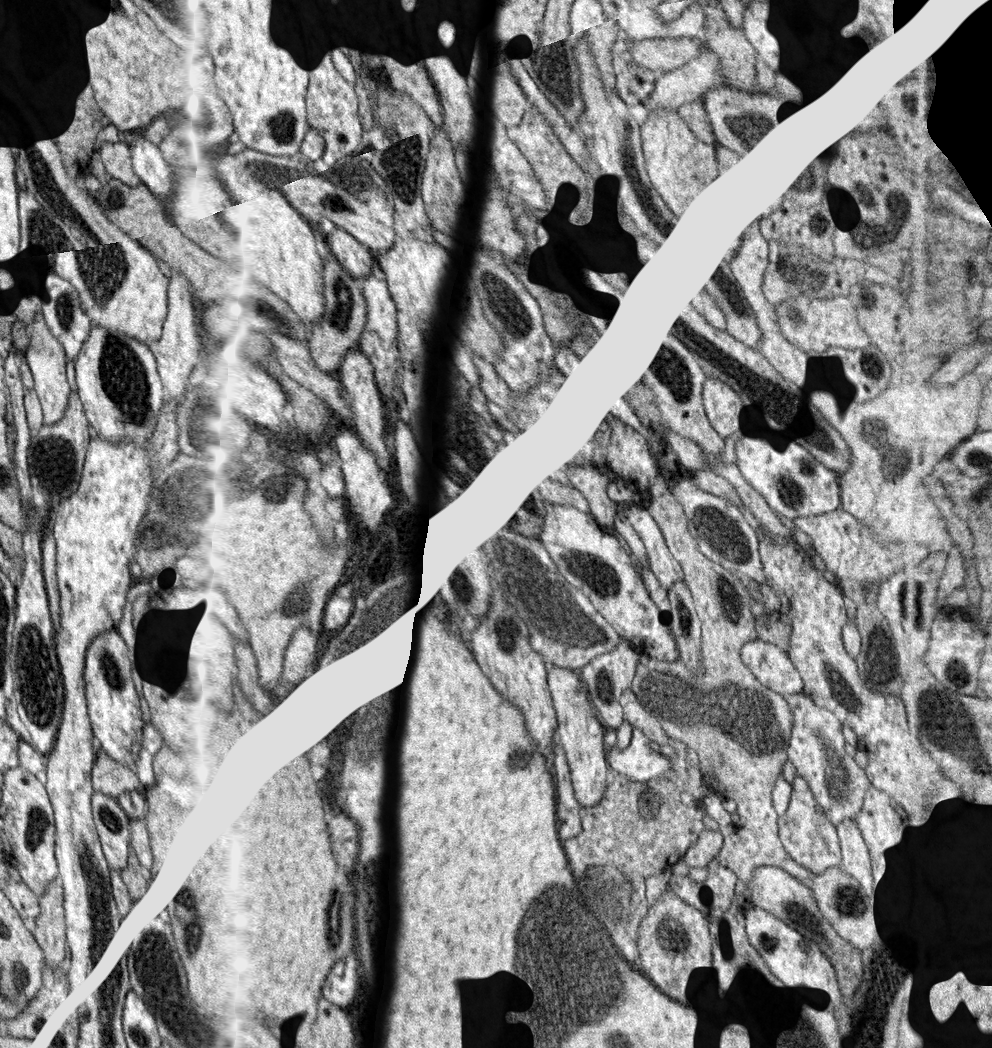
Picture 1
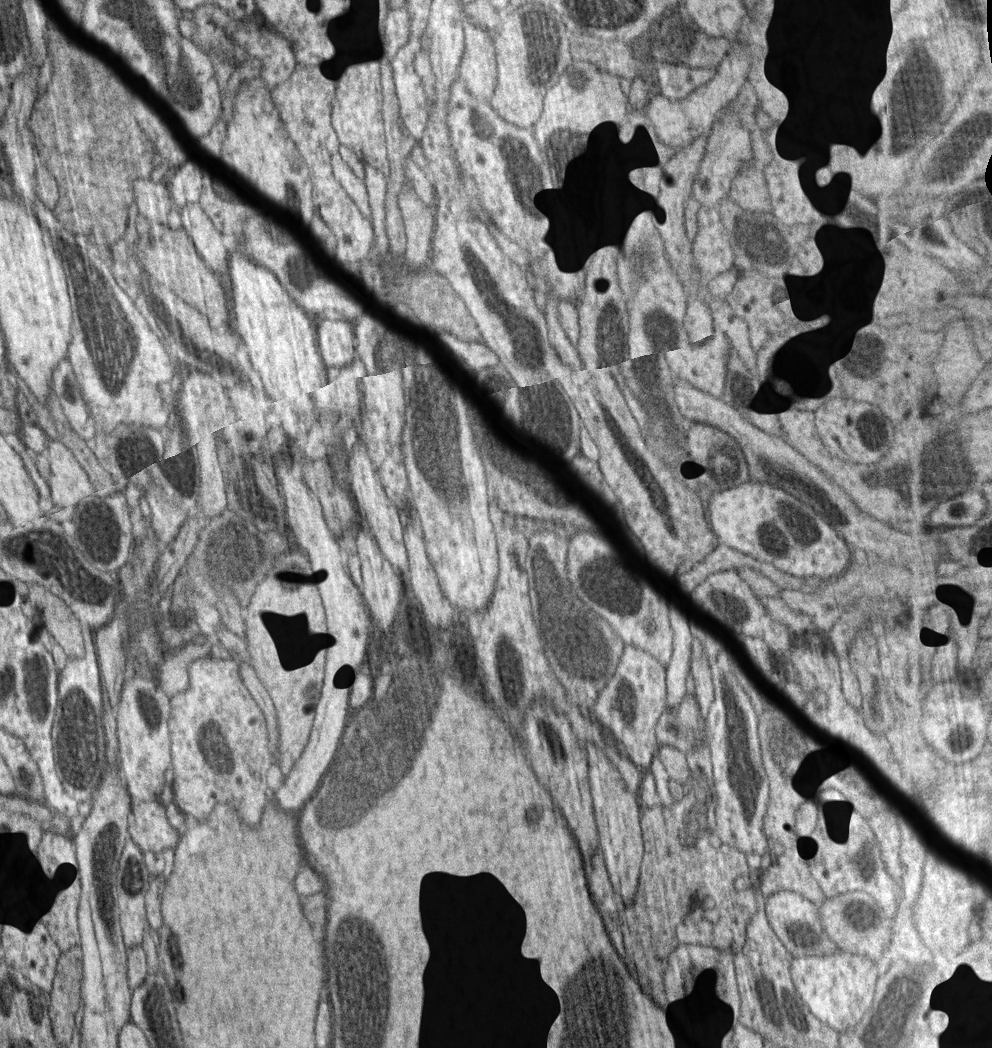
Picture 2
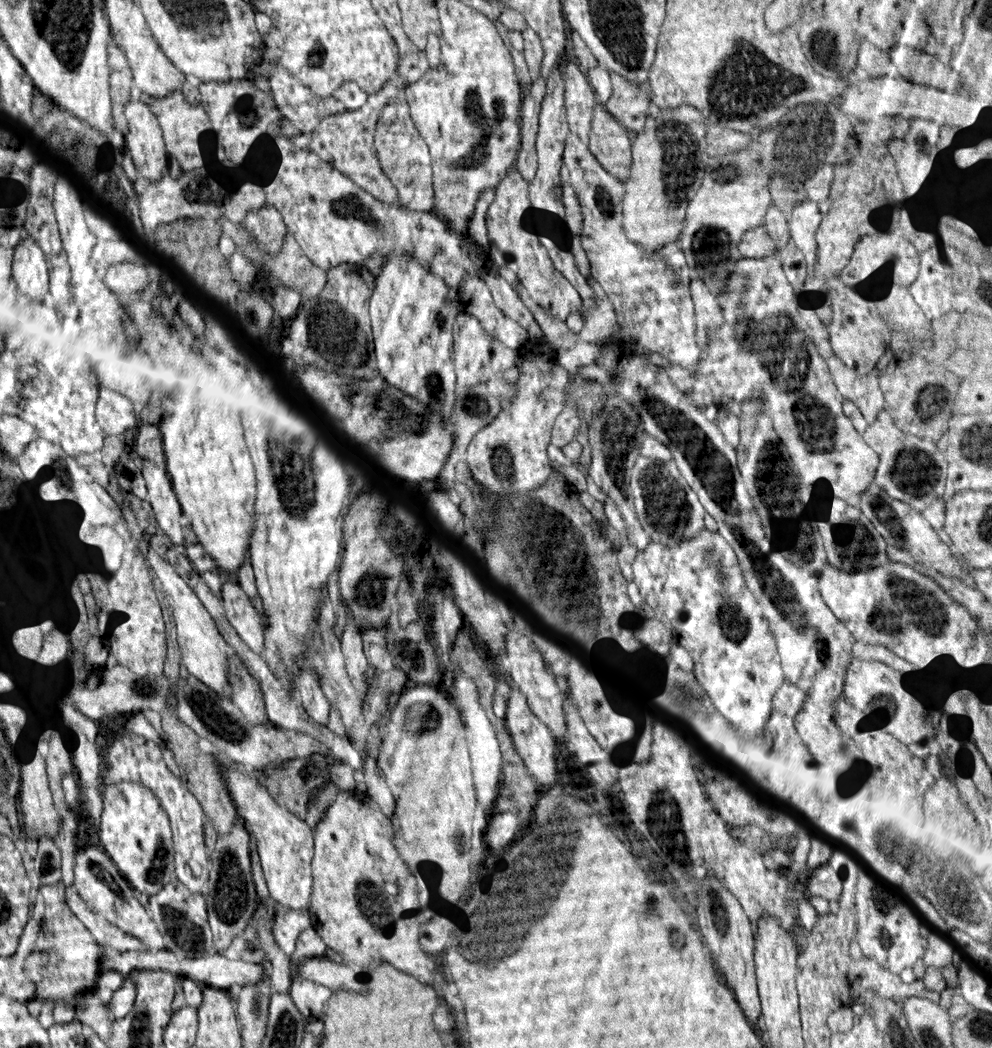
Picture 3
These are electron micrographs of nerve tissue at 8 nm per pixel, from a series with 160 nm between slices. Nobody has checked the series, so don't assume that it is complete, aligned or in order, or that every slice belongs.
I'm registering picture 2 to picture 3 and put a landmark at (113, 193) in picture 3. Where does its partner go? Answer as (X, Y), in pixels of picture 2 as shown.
(13, 24)

